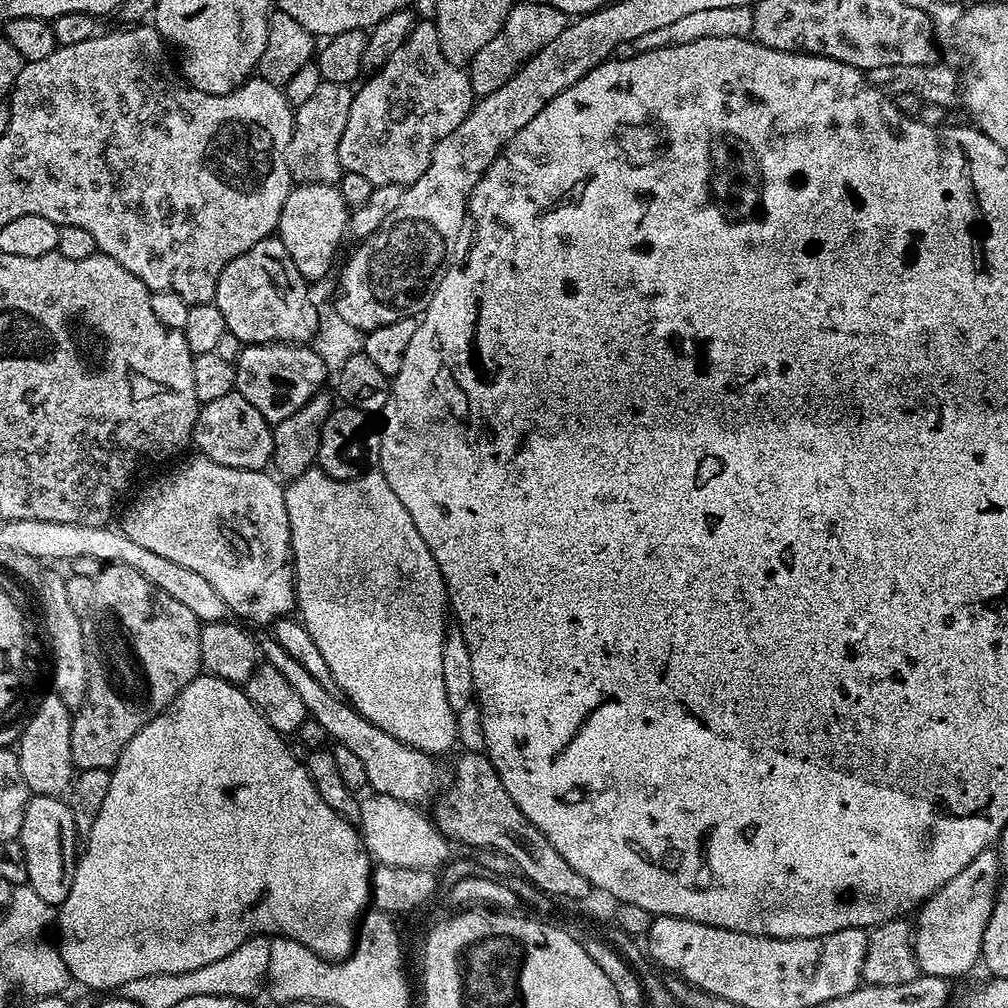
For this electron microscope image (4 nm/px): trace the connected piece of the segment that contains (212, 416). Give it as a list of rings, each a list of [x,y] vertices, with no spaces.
[[[235,391],[217,398],[215,402],[201,404],[200,413],[194,422],[192,444],[199,455],[210,458],[222,466],[259,472],[267,469],[272,462],[272,430],[273,425],[268,424],[266,418],[262,418],[262,414],[258,414],[258,410],[254,410],[254,406],[250,406],[250,402],[246,402],[246,398],[242,398],[242,394]]]

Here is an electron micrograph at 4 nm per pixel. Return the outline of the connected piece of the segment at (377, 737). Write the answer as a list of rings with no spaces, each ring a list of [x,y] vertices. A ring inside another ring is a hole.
[[[261,639],[258,652],[263,663],[274,666],[274,670],[278,670],[278,674],[283,674],[286,682],[294,686],[298,698],[302,698],[302,706],[306,706],[311,720],[318,722],[318,726],[326,730],[328,740],[346,746],[346,750],[351,750],[362,761],[362,767],[366,770],[368,788],[373,793],[390,795],[391,798],[415,806],[423,805],[423,800],[431,801],[437,795],[441,787],[440,772],[432,761],[435,759],[429,753],[406,746],[406,742],[398,742],[398,738],[386,734],[386,730],[378,730],[378,726],[362,718],[362,714],[358,714],[358,710],[353,708],[343,695],[325,690],[316,681],[314,674],[307,672],[302,667],[302,662],[298,662],[298,658],[290,658],[290,654],[286,654],[286,650],[282,650],[282,646],[278,646],[276,640]]]

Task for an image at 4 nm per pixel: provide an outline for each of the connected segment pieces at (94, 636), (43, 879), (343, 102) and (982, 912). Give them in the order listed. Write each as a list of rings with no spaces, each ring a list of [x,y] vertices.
[[[106,564],[101,567],[100,573],[96,575],[94,580],[94,602],[90,606],[88,613],[82,617],[82,638],[84,639],[84,653],[86,654],[86,662],[88,663],[88,685],[86,686],[86,694],[84,695],[84,703],[82,707],[72,717],[72,729],[70,730],[70,754],[72,755],[73,765],[77,769],[85,768],[86,770],[102,770],[113,769],[116,767],[118,758],[122,754],[122,750],[126,750],[126,746],[130,742],[130,738],[134,738],[134,734],[138,734],[138,730],[142,730],[142,726],[146,726],[155,718],[159,712],[165,712],[172,705],[172,701],[182,691],[194,677],[201,675],[202,665],[200,662],[200,620],[187,608],[182,606],[182,602],[172,598],[170,594],[166,594],[162,589],[146,579],[138,570],[134,570],[125,564]]]
[[[33,795],[24,811],[18,839],[26,854],[29,886],[48,904],[64,904],[66,894],[70,894],[70,886],[74,882],[78,859],[78,833],[67,803],[58,796]]]
[[[321,82],[310,102],[302,102],[302,106],[295,109],[286,162],[296,184],[336,184],[339,181],[342,175],[339,146],[342,132],[348,128],[353,95],[353,89],[347,84]]]
[[[999,851],[983,852],[920,905],[914,916],[914,947],[921,973],[956,978],[981,963],[984,931],[996,905],[1000,875]]]

